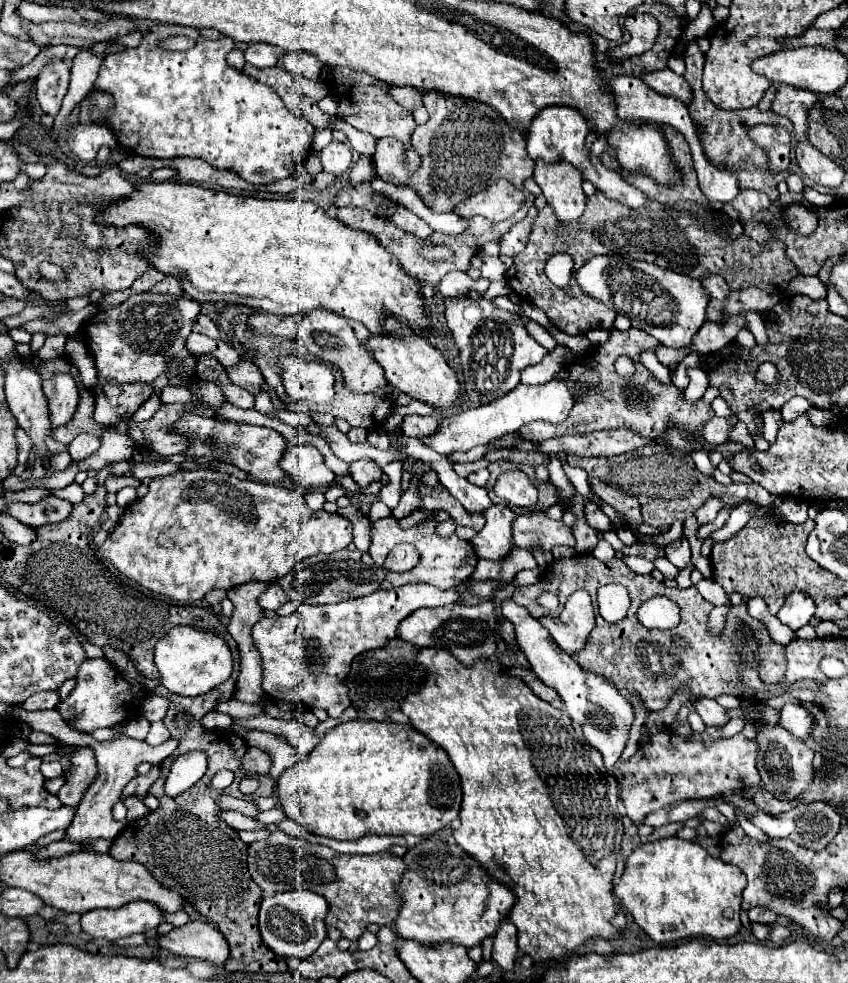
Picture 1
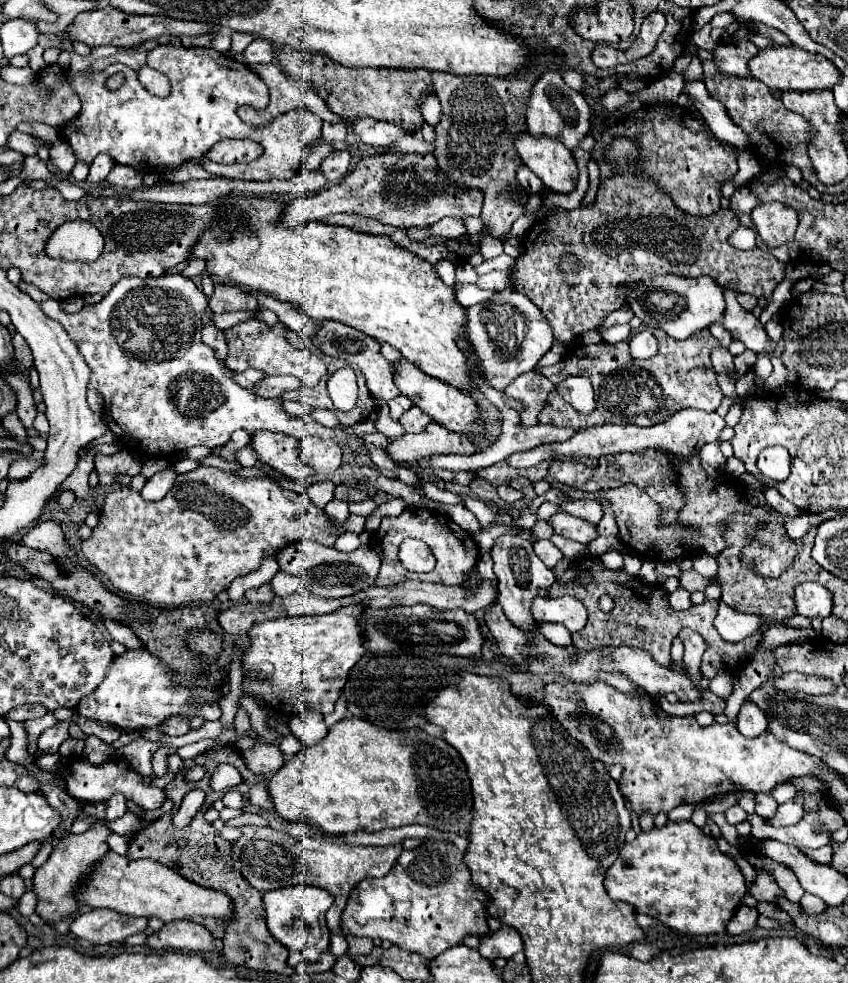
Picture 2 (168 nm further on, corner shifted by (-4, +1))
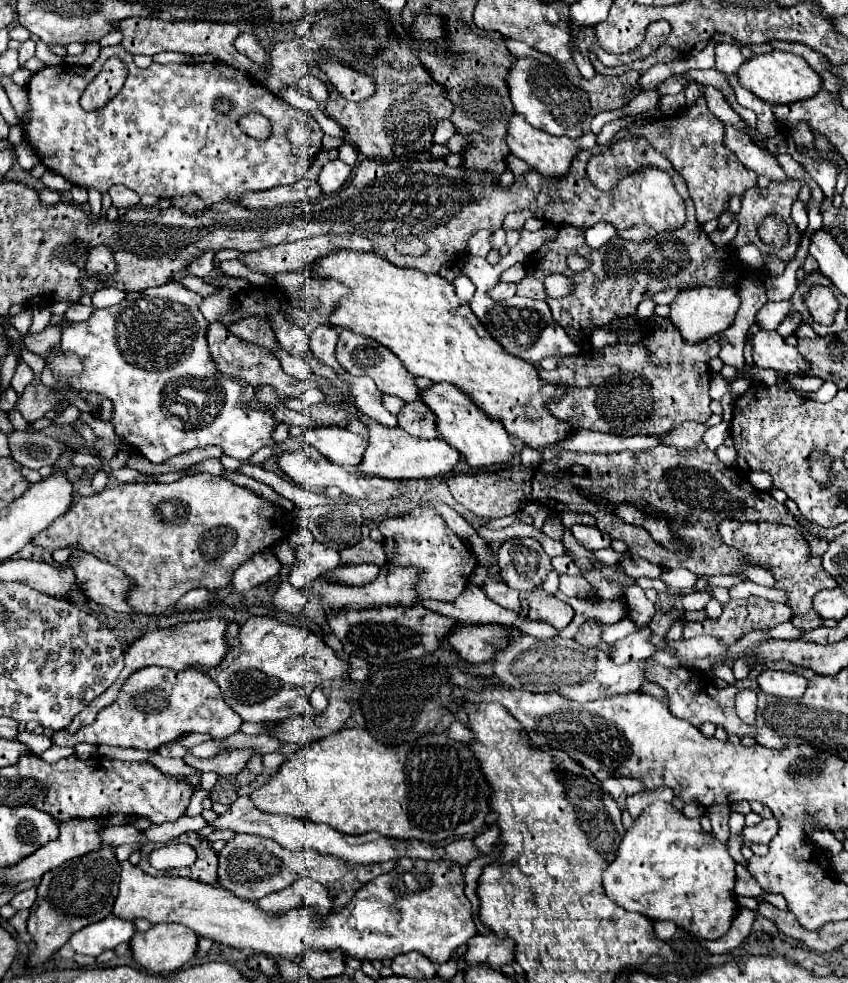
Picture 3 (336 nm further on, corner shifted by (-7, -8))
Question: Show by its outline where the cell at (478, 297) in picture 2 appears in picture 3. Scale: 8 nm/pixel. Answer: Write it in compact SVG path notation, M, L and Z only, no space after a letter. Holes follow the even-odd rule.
M459 274L457 278L455 278L455 288L457 288L457 296L461 298L461 300L465 300L465 302L469 302L471 298L473 298L473 294L475 294L475 284L465 276L465 274Z

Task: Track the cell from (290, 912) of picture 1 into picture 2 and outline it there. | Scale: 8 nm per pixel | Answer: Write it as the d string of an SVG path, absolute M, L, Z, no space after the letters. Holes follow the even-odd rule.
M295 885L280 888L262 897L264 911L266 911L266 923L272 937L282 943L290 951L300 951L308 963L314 963L322 951L330 947L330 931L326 927L326 911L332 907L334 897L318 887L310 885Z

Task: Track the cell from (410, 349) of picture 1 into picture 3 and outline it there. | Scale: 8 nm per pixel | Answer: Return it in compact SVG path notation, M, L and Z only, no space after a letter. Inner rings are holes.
M435 384L431 390L421 392L421 400L435 412L437 416L437 430L445 442L461 452L467 460L469 468L485 468L485 466L499 466L511 462L515 456L515 446L511 436L507 436L503 424L491 416L485 416L473 400L465 396L453 384Z

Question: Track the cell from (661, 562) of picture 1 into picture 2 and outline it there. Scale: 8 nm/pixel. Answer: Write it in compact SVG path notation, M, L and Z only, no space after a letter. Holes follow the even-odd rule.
M688 569L688 571L682 571L680 573L680 587L684 587L684 589L688 589L690 593L692 591L704 591L704 587L706 587L706 577L702 577L696 569Z

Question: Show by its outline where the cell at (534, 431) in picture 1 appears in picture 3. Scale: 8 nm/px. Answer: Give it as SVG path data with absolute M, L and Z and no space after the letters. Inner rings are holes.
M651 316L649 320L651 328L651 338L649 338L649 348L653 348L653 354L647 356L641 346L605 346L605 348L589 348L577 356L567 356L561 358L557 368L551 372L541 370L541 378L547 382L557 382L563 384L565 396L561 396L557 402L549 404L549 410L555 418L559 420L569 420L571 426L575 428L589 428L597 432L607 432L607 434L623 434L623 436L635 436L635 434L663 434L669 432L669 428L693 420L693 422L705 422L711 416L709 410L709 358L719 354L719 344L709 338L699 344L689 344L677 328L673 328L669 318L661 316Z

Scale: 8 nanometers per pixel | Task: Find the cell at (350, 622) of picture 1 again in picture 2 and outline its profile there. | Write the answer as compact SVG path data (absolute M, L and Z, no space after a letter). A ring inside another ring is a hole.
M340 607L338 611L326 613L326 615L286 617L286 619L276 619L276 621L254 623L248 631L252 645L242 659L244 693L262 697L268 706L279 715L286 716L289 713L304 711L304 709L314 709L322 715L332 713L334 705L340 699L340 693L348 681L350 669L368 651L364 647L366 637L362 635L362 629L358 623L358 619L362 617L364 611L366 611L366 607Z

